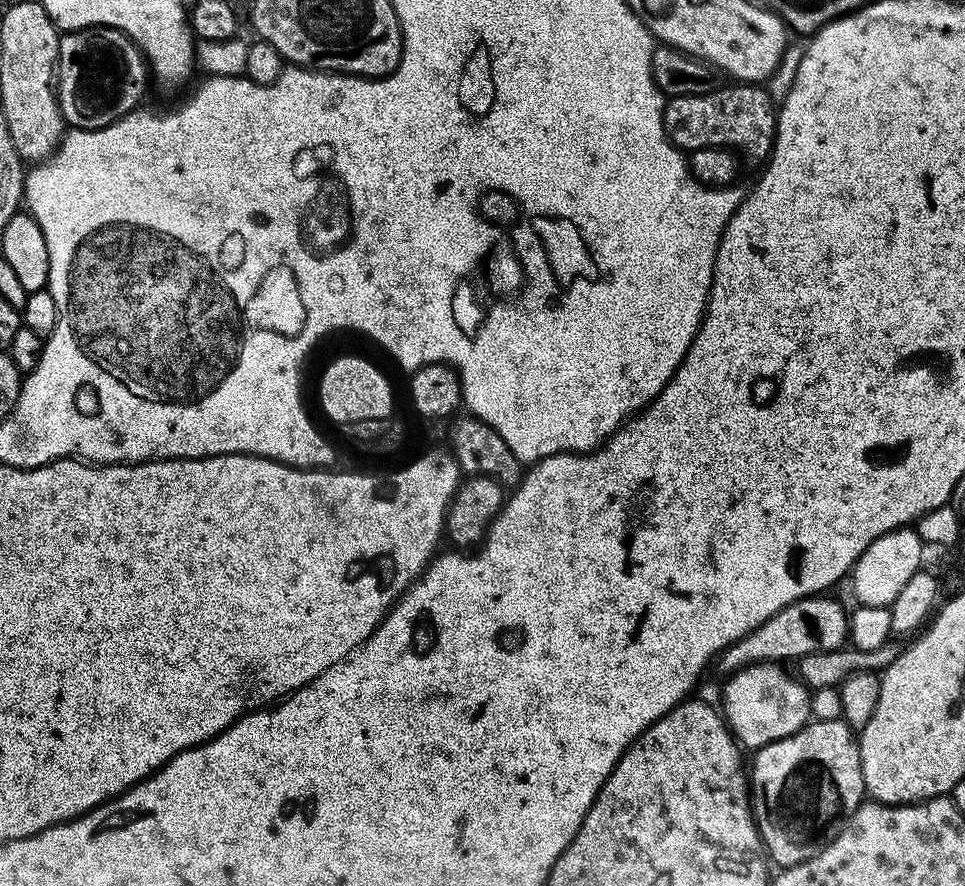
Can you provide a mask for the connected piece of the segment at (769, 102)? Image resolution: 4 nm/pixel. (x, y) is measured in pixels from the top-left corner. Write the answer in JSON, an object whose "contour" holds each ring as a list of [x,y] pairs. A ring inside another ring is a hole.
{"contour":[[[732,82],[729,85],[729,88],[718,86],[706,94],[671,97],[664,106],[664,129],[681,150],[730,148],[742,157],[745,165],[763,165],[776,141],[778,104],[772,100],[767,87],[759,83]]]}

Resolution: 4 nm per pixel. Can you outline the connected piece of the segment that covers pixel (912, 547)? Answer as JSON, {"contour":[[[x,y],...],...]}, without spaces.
{"contour":[[[912,526],[896,528],[892,532],[882,534],[882,538],[874,538],[874,542],[866,546],[850,573],[852,592],[860,599],[857,601],[863,606],[891,606],[894,598],[898,598],[902,586],[906,586],[907,580],[914,578],[914,574],[921,571],[923,564],[920,563],[924,560],[924,551],[926,545],[920,539],[919,531]]]}

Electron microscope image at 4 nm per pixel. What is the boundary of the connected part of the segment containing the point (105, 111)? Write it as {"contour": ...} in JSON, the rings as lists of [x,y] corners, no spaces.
{"contour":[[[80,26],[77,29],[77,32],[65,31],[60,38],[54,81],[56,101],[69,129],[98,130],[110,126],[115,120],[121,120],[127,112],[137,111],[139,104],[136,103],[143,98],[144,87],[147,86],[148,80],[150,81],[150,69],[144,53],[127,34],[119,32],[117,28]]]}

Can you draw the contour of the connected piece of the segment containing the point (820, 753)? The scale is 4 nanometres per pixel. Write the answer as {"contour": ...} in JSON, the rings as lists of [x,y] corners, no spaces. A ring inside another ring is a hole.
{"contour":[[[843,718],[838,720],[813,719],[805,724],[804,727],[799,728],[794,734],[790,734],[778,742],[770,742],[765,748],[755,749],[753,756],[756,757],[753,758],[752,764],[750,760],[750,803],[752,805],[752,814],[756,817],[756,829],[760,831],[760,839],[764,842],[765,853],[770,857],[771,863],[773,865],[780,864],[776,866],[779,866],[781,869],[806,862],[811,856],[822,851],[837,836],[847,820],[856,813],[858,806],[863,804],[866,799],[858,736]]]}

